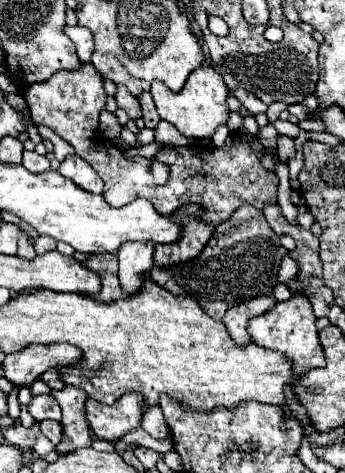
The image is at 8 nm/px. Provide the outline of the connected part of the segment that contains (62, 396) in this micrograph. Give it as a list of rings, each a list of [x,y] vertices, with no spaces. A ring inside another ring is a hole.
[[[65,386],[63,390],[51,390],[51,394],[63,410],[61,424],[65,430],[65,438],[57,446],[57,454],[65,456],[79,448],[91,446],[91,430],[89,430],[89,422],[85,418],[87,394],[75,386]]]

